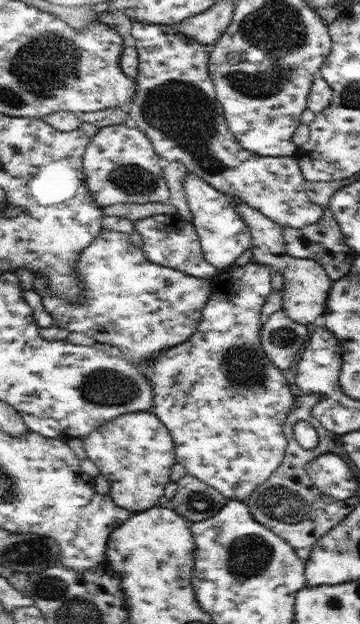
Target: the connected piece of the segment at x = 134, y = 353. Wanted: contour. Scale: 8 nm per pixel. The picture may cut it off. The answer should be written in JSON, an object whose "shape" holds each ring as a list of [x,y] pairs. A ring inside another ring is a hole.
{"shape":[[[103,229],[98,237],[80,254],[75,272],[83,279],[85,299],[81,303],[70,303],[65,297],[57,295],[47,286],[45,275],[36,275],[34,290],[41,295],[46,311],[54,318],[52,326],[67,329],[68,332],[80,331],[100,344],[109,344],[120,348],[123,357],[139,367],[147,364],[165,349],[187,343],[196,331],[202,319],[203,307],[212,293],[212,280],[194,277],[168,266],[152,263],[143,252],[143,248],[130,240],[130,229]]]}

